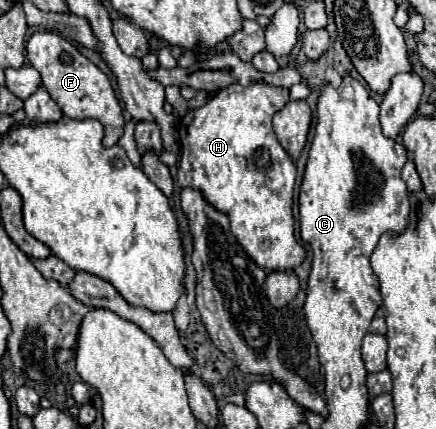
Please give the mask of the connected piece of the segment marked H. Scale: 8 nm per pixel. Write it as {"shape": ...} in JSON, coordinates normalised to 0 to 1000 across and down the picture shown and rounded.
{"shape":[[[532,196],[486,224],[463,252],[436,256],[413,284],[413,382],[404,424],[417,438],[459,438],[505,494],[528,508],[532,545],[569,587],[569,597],[610,634],[674,629],[702,601],[702,583],[679,564],[670,462],[679,424],[679,387],[661,354],[624,308],[624,270],[665,233],[656,205],[619,196],[550,200]]]}

